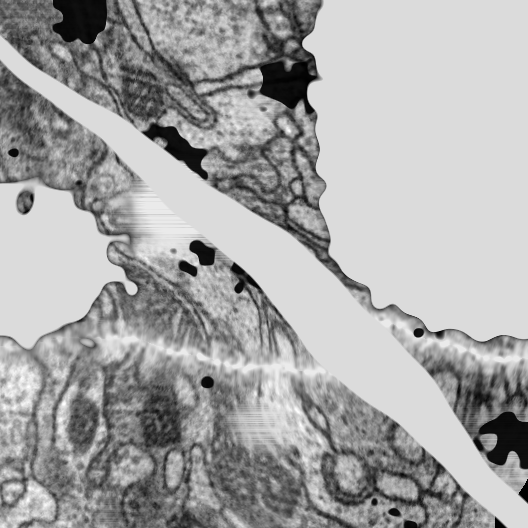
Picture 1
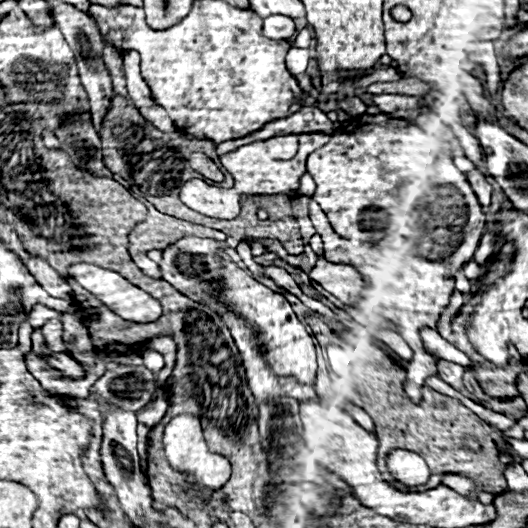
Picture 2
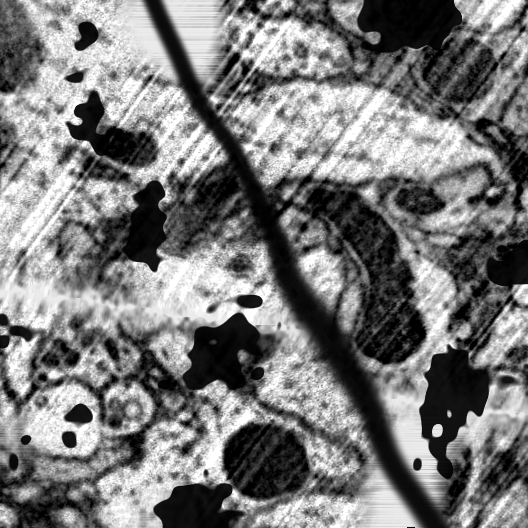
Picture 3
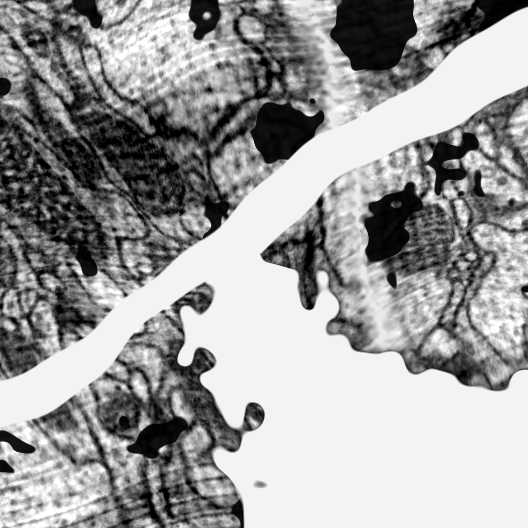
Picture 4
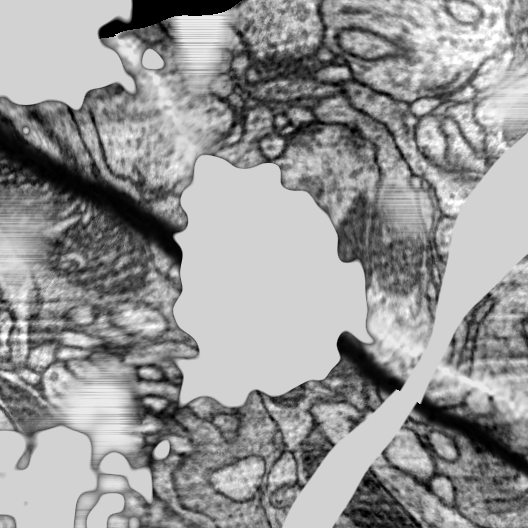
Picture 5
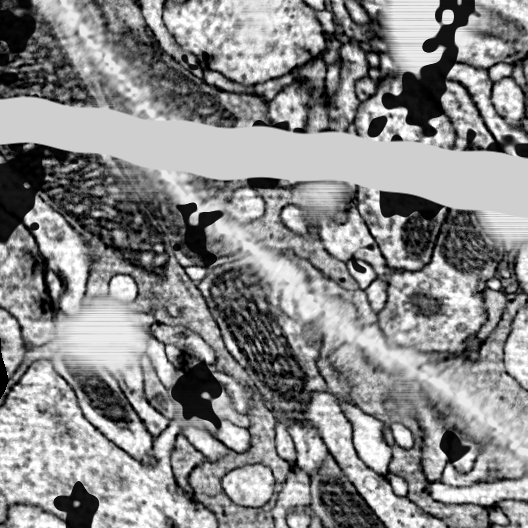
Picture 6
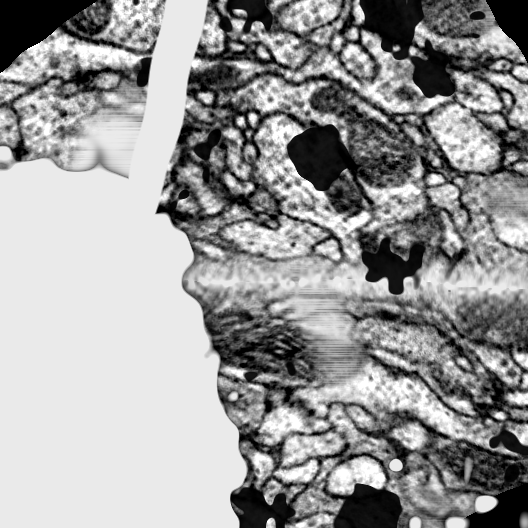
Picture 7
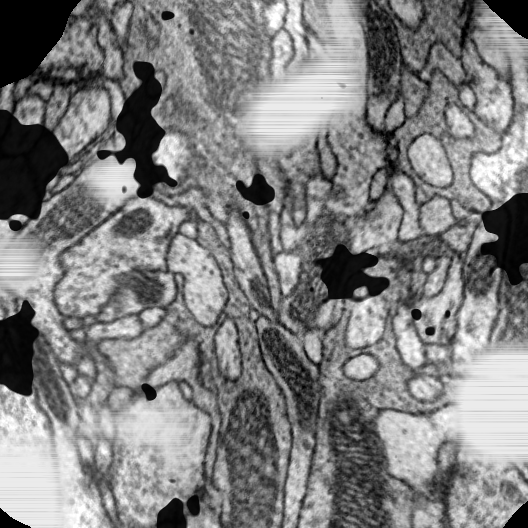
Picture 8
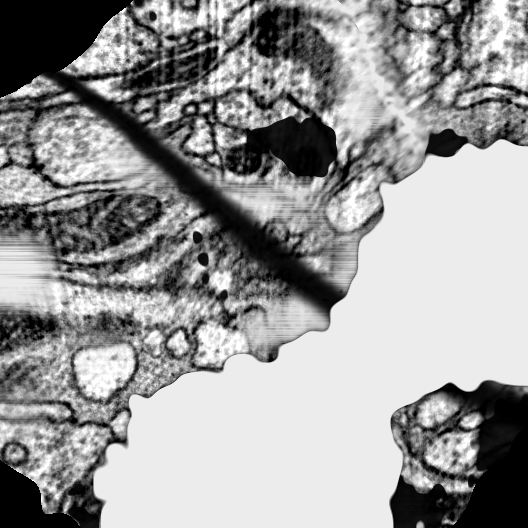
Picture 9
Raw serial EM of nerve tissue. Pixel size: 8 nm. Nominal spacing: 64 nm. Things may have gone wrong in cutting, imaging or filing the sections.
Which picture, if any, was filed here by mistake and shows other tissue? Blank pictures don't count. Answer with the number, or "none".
3

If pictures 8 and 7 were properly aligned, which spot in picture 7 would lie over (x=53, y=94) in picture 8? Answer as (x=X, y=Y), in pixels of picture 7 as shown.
(x=499, y=117)

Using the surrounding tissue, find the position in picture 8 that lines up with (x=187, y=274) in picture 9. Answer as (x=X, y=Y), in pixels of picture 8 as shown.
(x=301, y=368)

